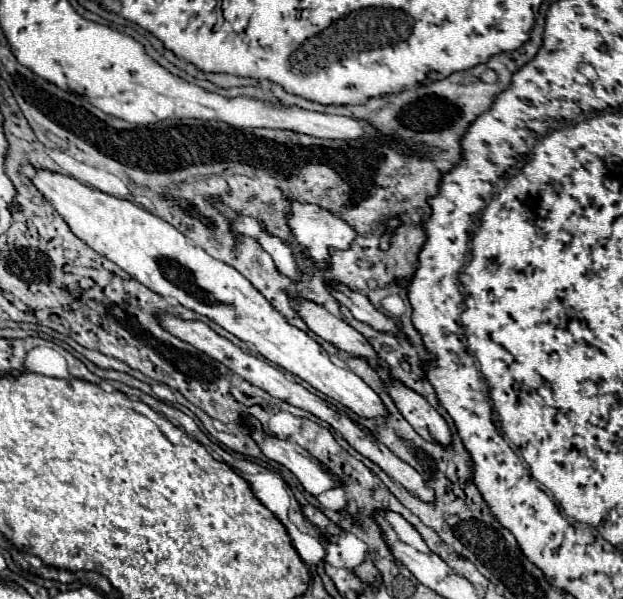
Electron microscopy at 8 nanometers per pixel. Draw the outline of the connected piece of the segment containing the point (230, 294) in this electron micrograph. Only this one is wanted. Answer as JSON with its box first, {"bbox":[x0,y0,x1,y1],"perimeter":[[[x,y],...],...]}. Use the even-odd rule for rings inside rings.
{"bbox":[31,170,389,418],"perimeter":[[[39,170],[31,180],[37,190],[47,200],[51,200],[53,208],[63,216],[75,236],[79,236],[99,254],[107,256],[147,288],[159,292],[165,298],[171,296],[185,308],[217,322],[221,328],[253,346],[269,362],[309,382],[315,390],[343,404],[357,416],[385,418],[389,414],[377,392],[373,392],[349,368],[335,366],[329,360],[329,354],[303,330],[291,326],[243,274],[215,260],[203,248],[193,246],[191,240],[187,240],[177,228],[171,228],[171,224],[167,224],[163,218],[153,216],[129,200],[103,194],[83,186],[75,178],[57,172]]]}

